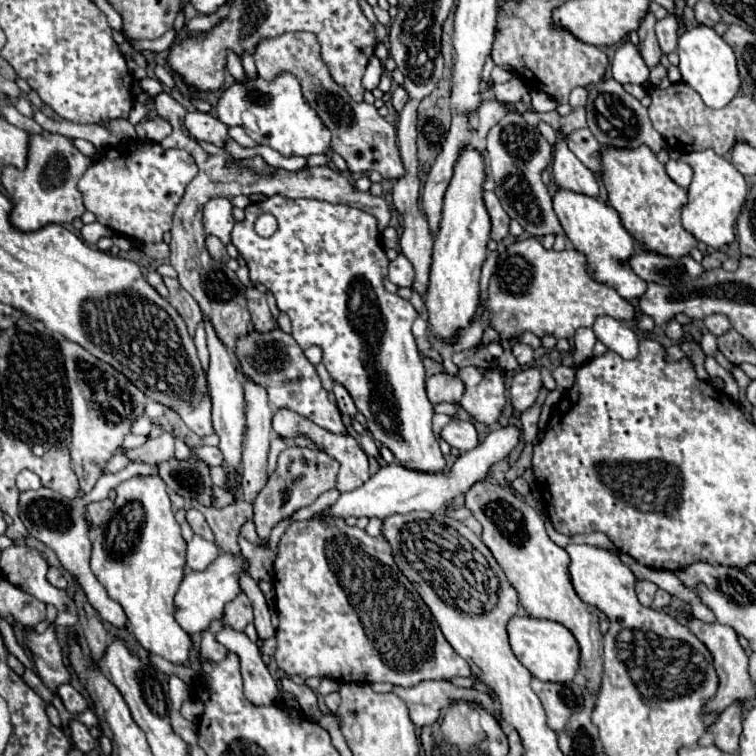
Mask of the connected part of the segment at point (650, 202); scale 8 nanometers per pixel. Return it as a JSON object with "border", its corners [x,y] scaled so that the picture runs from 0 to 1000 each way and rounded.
{"border":[[[848,192],[843,197],[800,197],[795,194],[795,234],[803,250],[803,271],[819,282],[824,300],[835,308],[843,327],[880,340],[903,340],[922,327],[922,316],[901,298],[901,274],[909,253],[880,229],[866,202]]]}

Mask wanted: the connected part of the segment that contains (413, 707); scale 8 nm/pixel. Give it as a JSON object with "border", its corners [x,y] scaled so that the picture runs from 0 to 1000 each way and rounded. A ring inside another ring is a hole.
{"border":[[[560,901],[541,911],[520,909],[520,917],[538,930],[544,951],[552,962],[573,959],[581,951],[583,938],[591,935],[591,927],[607,927],[607,925],[636,933],[644,943],[649,943],[657,954],[663,954],[663,943],[655,938],[655,927],[649,919],[631,911],[604,909],[594,901]]]}

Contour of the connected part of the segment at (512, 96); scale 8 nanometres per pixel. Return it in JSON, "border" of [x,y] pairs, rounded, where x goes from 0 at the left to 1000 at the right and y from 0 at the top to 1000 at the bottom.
{"border":[[[681,102],[681,104],[673,104],[668,110],[652,112],[652,120],[663,136],[684,136],[694,123],[700,123],[700,115],[689,104]]]}

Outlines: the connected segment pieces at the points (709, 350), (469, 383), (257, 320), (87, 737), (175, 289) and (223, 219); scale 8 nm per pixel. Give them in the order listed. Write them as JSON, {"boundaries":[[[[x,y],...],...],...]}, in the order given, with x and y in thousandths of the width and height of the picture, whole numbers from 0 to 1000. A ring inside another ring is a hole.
{"boundaries":[[[[933,440],[930,448],[927,448],[927,459],[930,459],[933,470],[938,470],[938,472],[946,472],[948,470],[948,451],[946,448],[948,446],[940,443],[940,440]]],[[[612,485],[612,488],[607,488],[607,496],[604,499],[615,509],[615,520],[610,525],[612,541],[628,557],[636,557],[642,562],[652,562],[657,557],[657,552],[663,549],[663,541],[668,536],[668,496],[660,493],[660,491],[655,491],[655,488],[634,491],[631,485]]],[[[329,380],[324,385],[324,396],[329,403],[329,414],[332,414],[332,435],[340,440],[356,440],[356,435],[369,435],[366,425],[361,422],[356,406],[353,406],[353,396],[345,385],[340,385],[337,380]]],[[[102,951],[91,954],[91,964],[94,964],[94,978],[99,980],[102,991],[107,991],[110,996],[118,996],[123,991],[123,985],[126,985],[126,978],[120,975],[118,964],[110,956],[104,956]]],[[[216,366],[221,382],[224,382],[224,393],[221,398],[237,411],[237,417],[245,422],[247,427],[247,435],[253,443],[258,443],[258,433],[261,427],[266,425],[266,409],[263,403],[258,401],[258,396],[237,377],[234,369],[224,369],[224,366]]],[[[279,261],[271,269],[271,279],[269,279],[271,308],[290,313],[295,321],[303,321],[308,298],[311,298],[311,290],[308,290],[306,263],[303,261]]]]}

